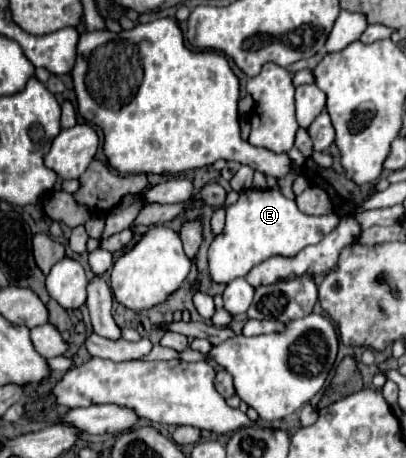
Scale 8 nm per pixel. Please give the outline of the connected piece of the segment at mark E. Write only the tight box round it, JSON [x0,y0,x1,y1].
[209,190,339,284]

